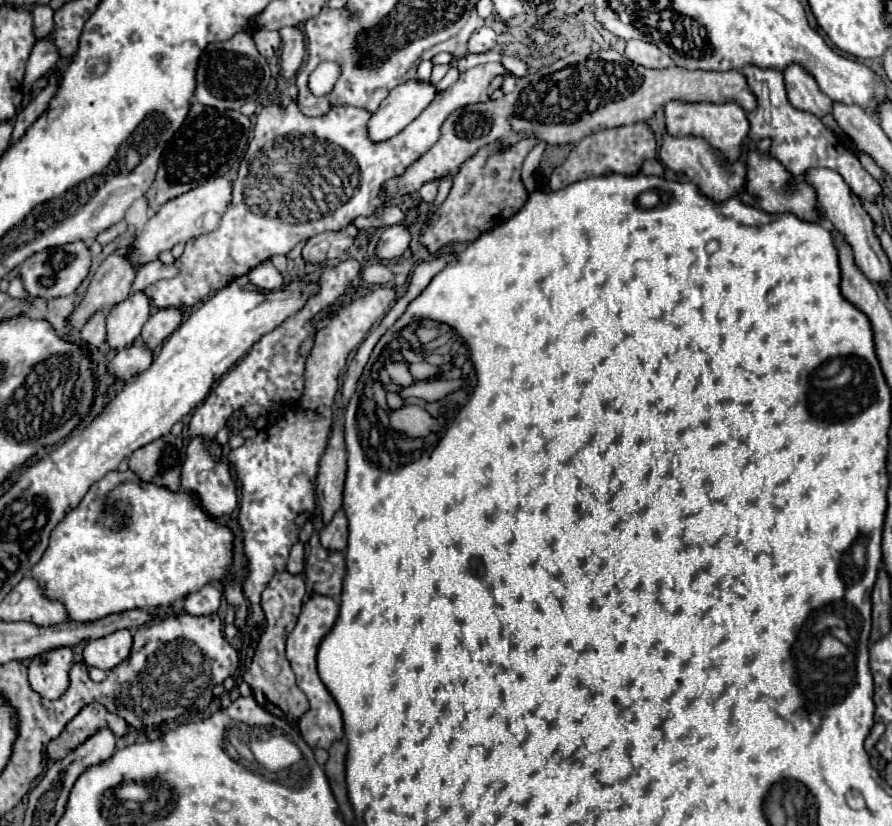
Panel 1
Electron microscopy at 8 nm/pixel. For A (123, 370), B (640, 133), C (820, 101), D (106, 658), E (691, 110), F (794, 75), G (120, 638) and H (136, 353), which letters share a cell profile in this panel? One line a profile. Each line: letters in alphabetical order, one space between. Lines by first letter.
A H
B
C F
D G
E

